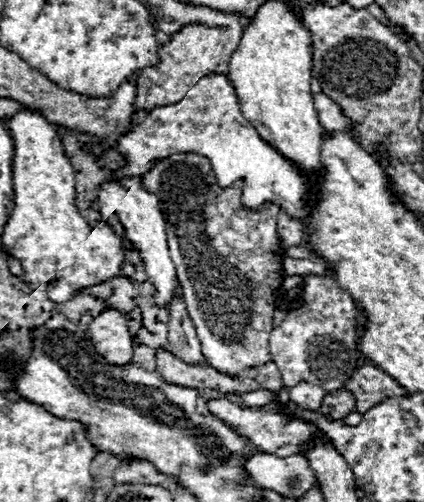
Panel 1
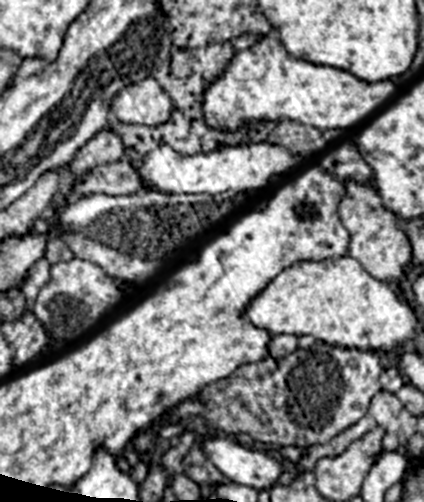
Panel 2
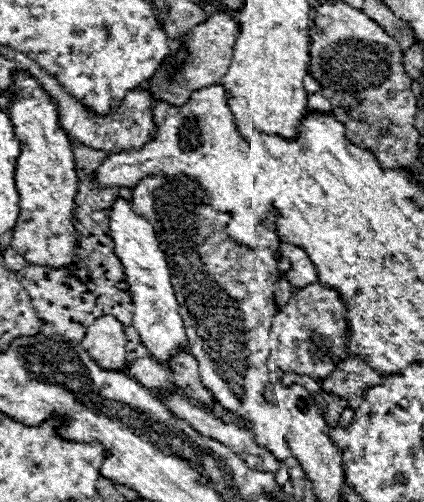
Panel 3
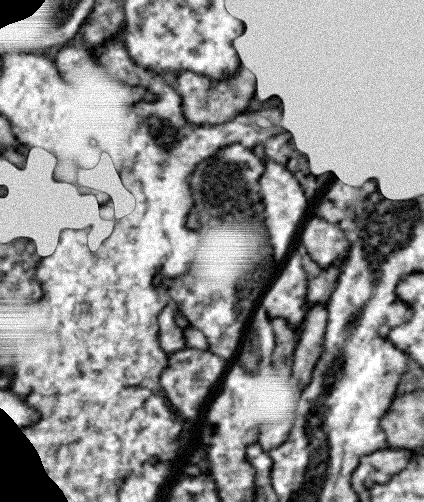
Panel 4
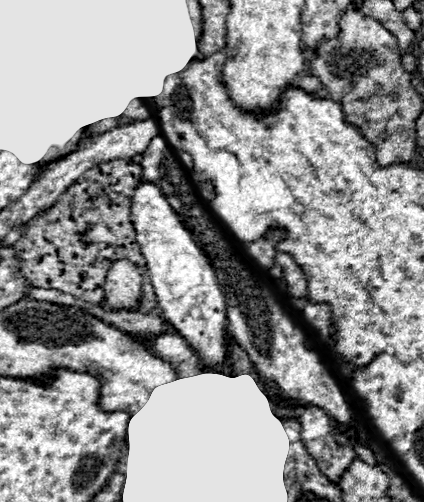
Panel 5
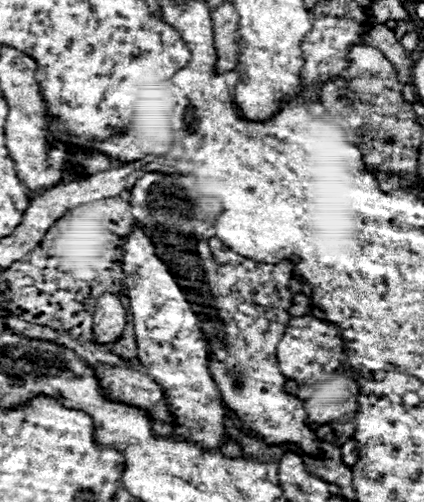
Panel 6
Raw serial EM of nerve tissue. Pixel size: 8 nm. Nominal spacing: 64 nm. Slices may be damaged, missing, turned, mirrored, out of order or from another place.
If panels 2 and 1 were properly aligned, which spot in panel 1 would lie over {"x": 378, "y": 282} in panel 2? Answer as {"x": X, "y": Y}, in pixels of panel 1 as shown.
{"x": 244, "y": 29}

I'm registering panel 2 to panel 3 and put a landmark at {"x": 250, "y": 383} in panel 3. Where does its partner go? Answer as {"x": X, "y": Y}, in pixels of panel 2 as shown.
{"x": 75, "y": 240}

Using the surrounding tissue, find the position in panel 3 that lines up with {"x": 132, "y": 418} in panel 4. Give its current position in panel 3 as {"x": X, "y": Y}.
{"x": 384, "y": 315}

